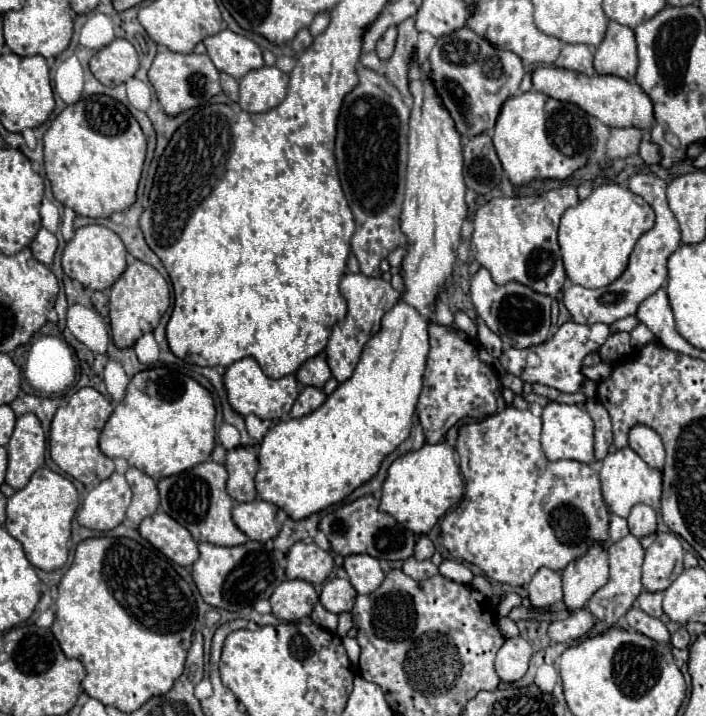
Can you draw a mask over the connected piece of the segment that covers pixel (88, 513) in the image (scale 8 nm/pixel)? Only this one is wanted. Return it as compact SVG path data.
M113 472L99 486L91 488L77 514L77 522L91 530L113 530L125 518L131 504L131 488L123 474Z

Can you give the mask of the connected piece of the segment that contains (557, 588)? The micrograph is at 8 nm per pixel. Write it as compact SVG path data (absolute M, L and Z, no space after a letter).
M541 568L527 584L527 592L529 592L531 606L537 610L547 610L553 604L559 604L563 598L561 574L549 568Z

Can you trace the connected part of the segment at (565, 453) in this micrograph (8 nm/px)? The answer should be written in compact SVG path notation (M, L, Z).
M549 402L543 408L543 432L541 432L541 444L547 460L577 460L577 462L593 462L593 420L587 414L587 410L575 406L575 404L557 404Z

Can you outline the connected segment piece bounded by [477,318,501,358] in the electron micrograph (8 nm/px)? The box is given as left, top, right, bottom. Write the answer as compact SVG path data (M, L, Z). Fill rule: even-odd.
M477 318L477 328L479 328L479 342L487 348L489 354L493 354L495 358L501 356L501 338L497 334L493 334L483 320Z

